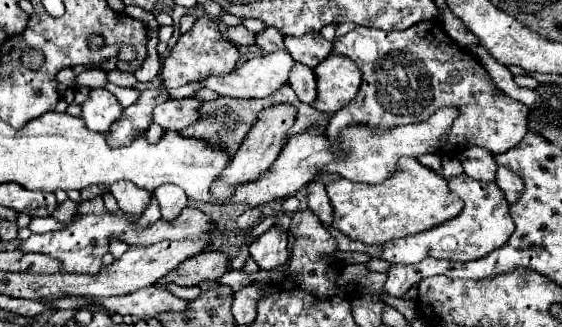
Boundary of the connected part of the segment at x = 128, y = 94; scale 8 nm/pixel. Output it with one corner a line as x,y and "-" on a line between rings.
108,83
104,87
114,94
123,108
132,105
139,98
140,92
134,88
123,88
115,84

